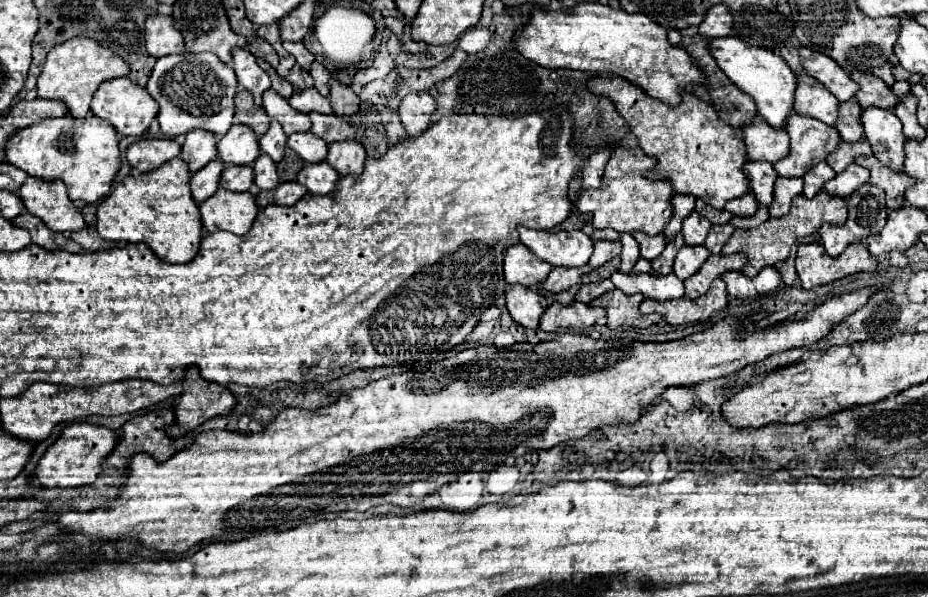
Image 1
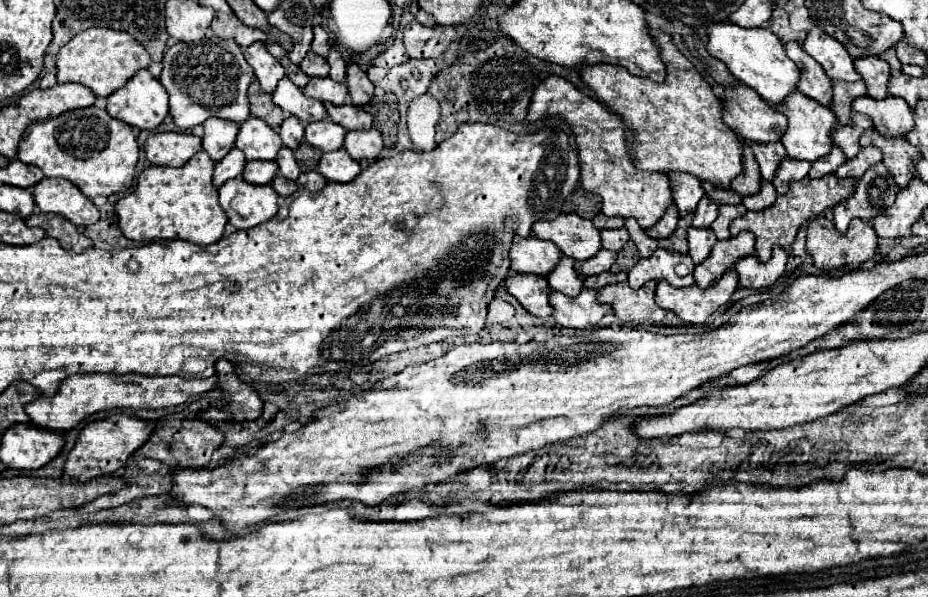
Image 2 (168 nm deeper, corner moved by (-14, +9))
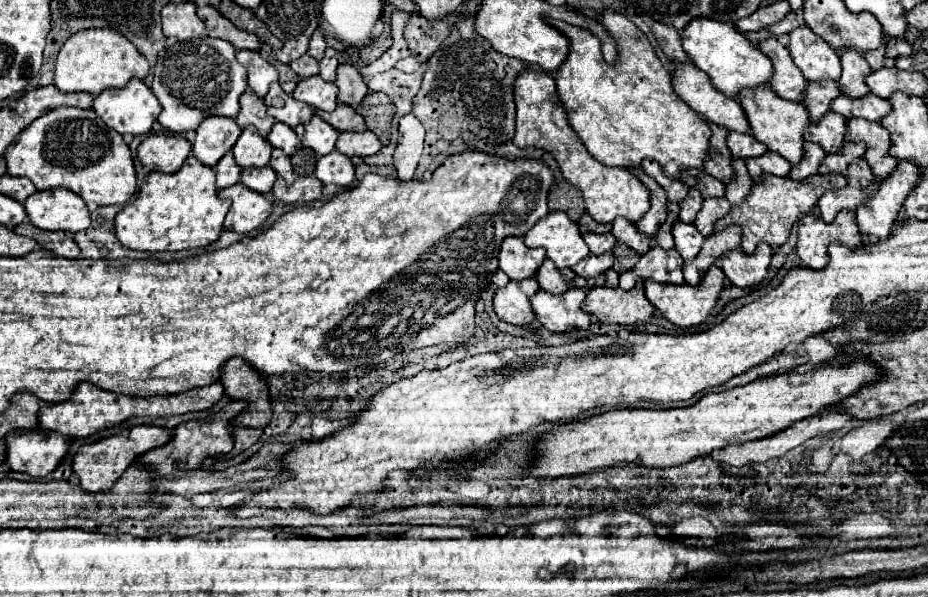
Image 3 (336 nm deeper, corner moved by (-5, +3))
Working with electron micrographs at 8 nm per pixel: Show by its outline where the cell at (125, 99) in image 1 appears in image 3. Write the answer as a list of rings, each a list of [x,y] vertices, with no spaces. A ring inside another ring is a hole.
[[[132,78],[124,88],[108,88],[104,92],[100,92],[94,98],[94,112],[112,130],[116,130],[120,134],[138,136],[138,134],[148,134],[152,130],[152,124],[156,122],[156,118],[160,114],[160,102],[142,80]]]

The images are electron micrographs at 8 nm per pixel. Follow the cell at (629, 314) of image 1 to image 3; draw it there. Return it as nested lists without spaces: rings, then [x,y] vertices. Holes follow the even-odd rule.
[[[638,280],[628,292],[622,288],[590,288],[582,308],[606,324],[642,324],[654,316],[654,306],[644,294],[644,280]]]

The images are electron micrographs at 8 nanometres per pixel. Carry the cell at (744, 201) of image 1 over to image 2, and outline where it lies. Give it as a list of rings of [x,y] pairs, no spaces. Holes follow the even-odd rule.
[[[745,140],[743,142],[743,172],[737,174],[731,182],[731,190],[735,190],[737,194],[741,196],[747,196],[747,194],[755,194],[759,192],[759,186],[761,186],[761,174],[759,174],[759,166],[755,162],[755,156],[751,154],[751,148]]]

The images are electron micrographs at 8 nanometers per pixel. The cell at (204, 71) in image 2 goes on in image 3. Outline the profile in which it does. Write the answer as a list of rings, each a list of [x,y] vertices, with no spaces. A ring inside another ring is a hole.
[[[210,36],[172,44],[154,66],[152,92],[162,104],[158,122],[166,130],[178,134],[196,130],[206,116],[236,118],[240,112],[238,98],[246,88],[246,70],[236,62],[234,46]]]

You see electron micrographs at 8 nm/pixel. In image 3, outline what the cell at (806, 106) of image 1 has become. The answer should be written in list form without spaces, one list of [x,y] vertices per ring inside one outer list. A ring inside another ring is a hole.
[[[768,38],[768,40],[760,42],[758,48],[762,48],[762,52],[774,64],[774,78],[770,80],[772,90],[786,100],[802,102],[808,80],[802,76],[802,72],[798,72],[798,68],[790,60],[788,48],[784,44],[780,44],[776,38]]]

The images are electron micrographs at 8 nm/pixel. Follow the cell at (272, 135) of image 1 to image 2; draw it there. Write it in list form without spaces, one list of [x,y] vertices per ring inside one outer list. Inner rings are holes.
[[[289,116],[281,128],[279,128],[279,134],[281,134],[281,140],[283,140],[283,146],[291,148],[291,150],[297,150],[299,142],[303,140],[303,134],[305,134],[305,128],[301,124],[299,118],[295,116]]]

